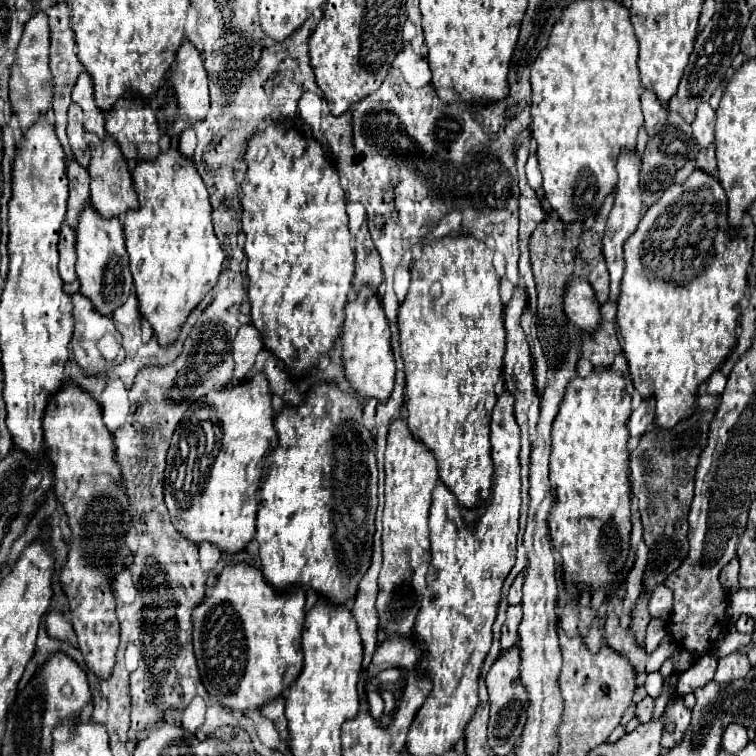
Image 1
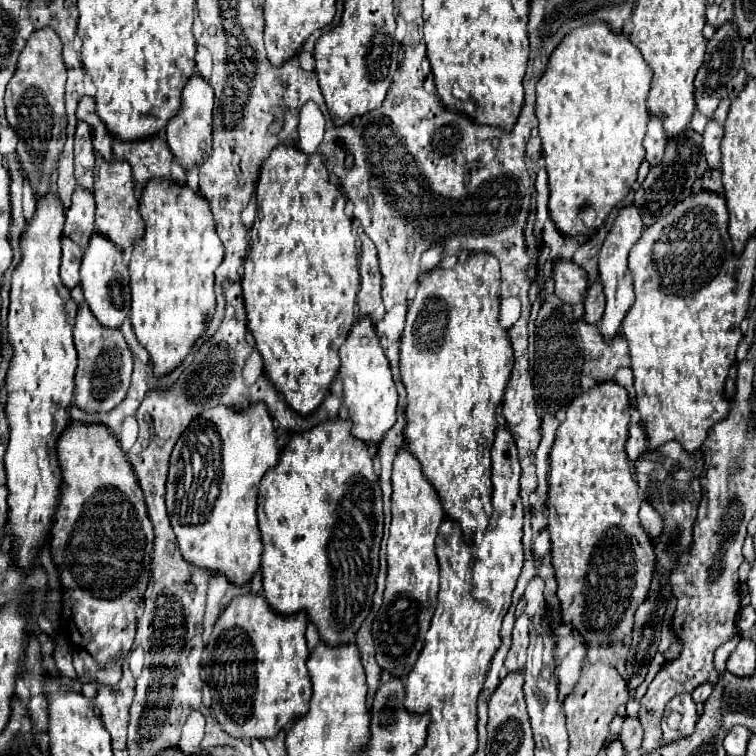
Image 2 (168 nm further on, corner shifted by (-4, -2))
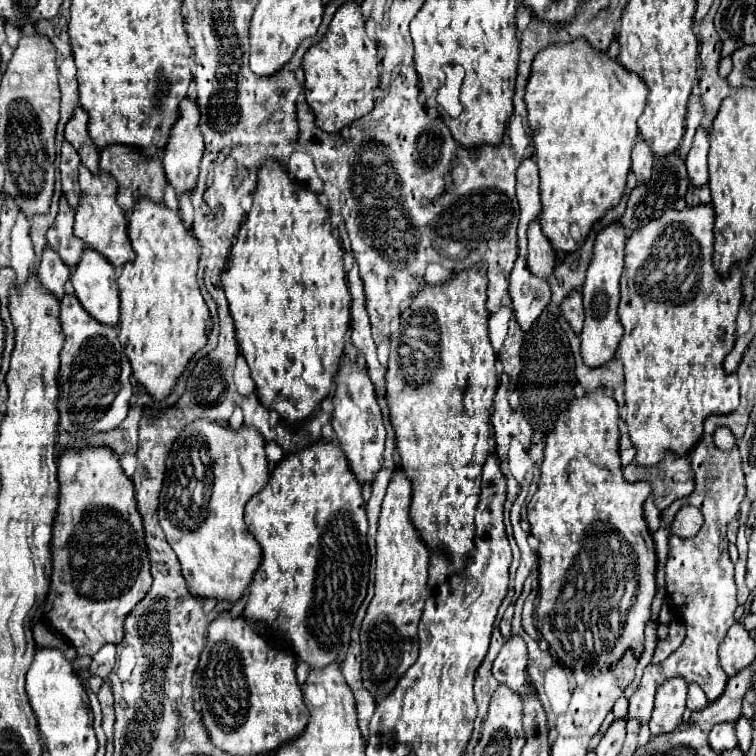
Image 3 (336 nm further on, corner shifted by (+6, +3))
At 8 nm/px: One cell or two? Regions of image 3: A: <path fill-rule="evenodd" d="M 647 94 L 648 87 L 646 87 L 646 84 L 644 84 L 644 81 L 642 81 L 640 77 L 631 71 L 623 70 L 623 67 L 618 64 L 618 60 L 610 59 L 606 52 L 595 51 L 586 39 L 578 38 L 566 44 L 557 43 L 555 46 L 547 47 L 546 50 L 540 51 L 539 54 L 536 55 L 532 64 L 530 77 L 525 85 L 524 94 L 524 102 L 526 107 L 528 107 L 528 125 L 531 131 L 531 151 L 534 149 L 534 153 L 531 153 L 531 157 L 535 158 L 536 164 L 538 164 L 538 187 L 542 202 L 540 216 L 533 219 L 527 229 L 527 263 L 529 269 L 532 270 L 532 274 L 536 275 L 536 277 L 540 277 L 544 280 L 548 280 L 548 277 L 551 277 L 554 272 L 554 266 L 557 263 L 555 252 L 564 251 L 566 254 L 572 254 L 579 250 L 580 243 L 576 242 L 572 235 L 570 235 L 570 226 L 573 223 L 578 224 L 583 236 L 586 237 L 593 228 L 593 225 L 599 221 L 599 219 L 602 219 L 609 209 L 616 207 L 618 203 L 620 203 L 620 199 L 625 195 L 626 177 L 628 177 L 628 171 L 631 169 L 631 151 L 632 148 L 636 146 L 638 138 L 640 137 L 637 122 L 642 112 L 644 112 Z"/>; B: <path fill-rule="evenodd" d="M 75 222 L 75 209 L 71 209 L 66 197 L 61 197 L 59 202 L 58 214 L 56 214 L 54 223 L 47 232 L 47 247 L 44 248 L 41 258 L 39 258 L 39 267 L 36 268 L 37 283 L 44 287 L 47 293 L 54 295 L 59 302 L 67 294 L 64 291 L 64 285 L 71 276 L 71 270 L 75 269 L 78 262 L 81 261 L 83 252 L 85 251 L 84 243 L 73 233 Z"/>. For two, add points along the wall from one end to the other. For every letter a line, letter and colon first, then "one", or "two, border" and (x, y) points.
A: two, border (538, 218), (537, 221), (543, 234), (555, 251)
B: two, border (47, 247), (49, 246), (70, 270)

